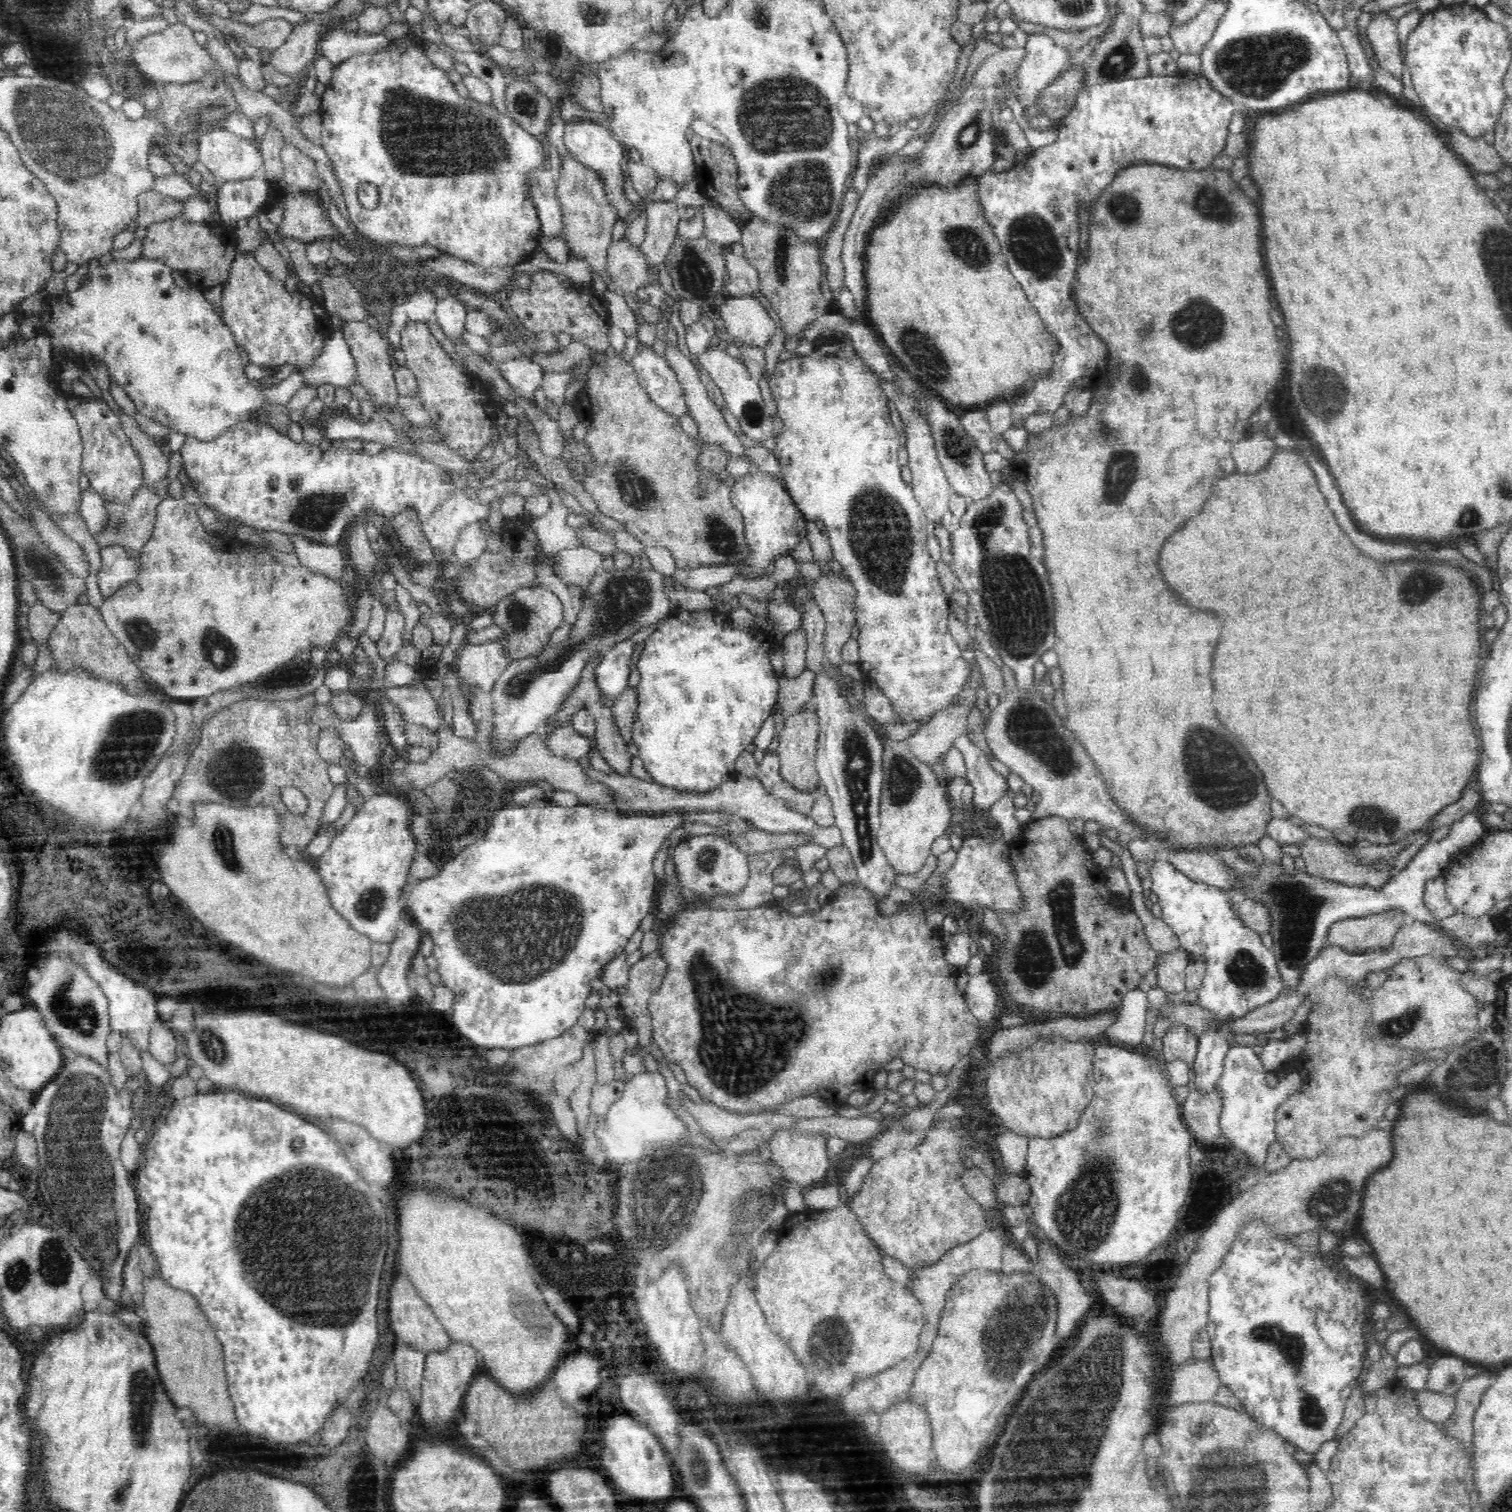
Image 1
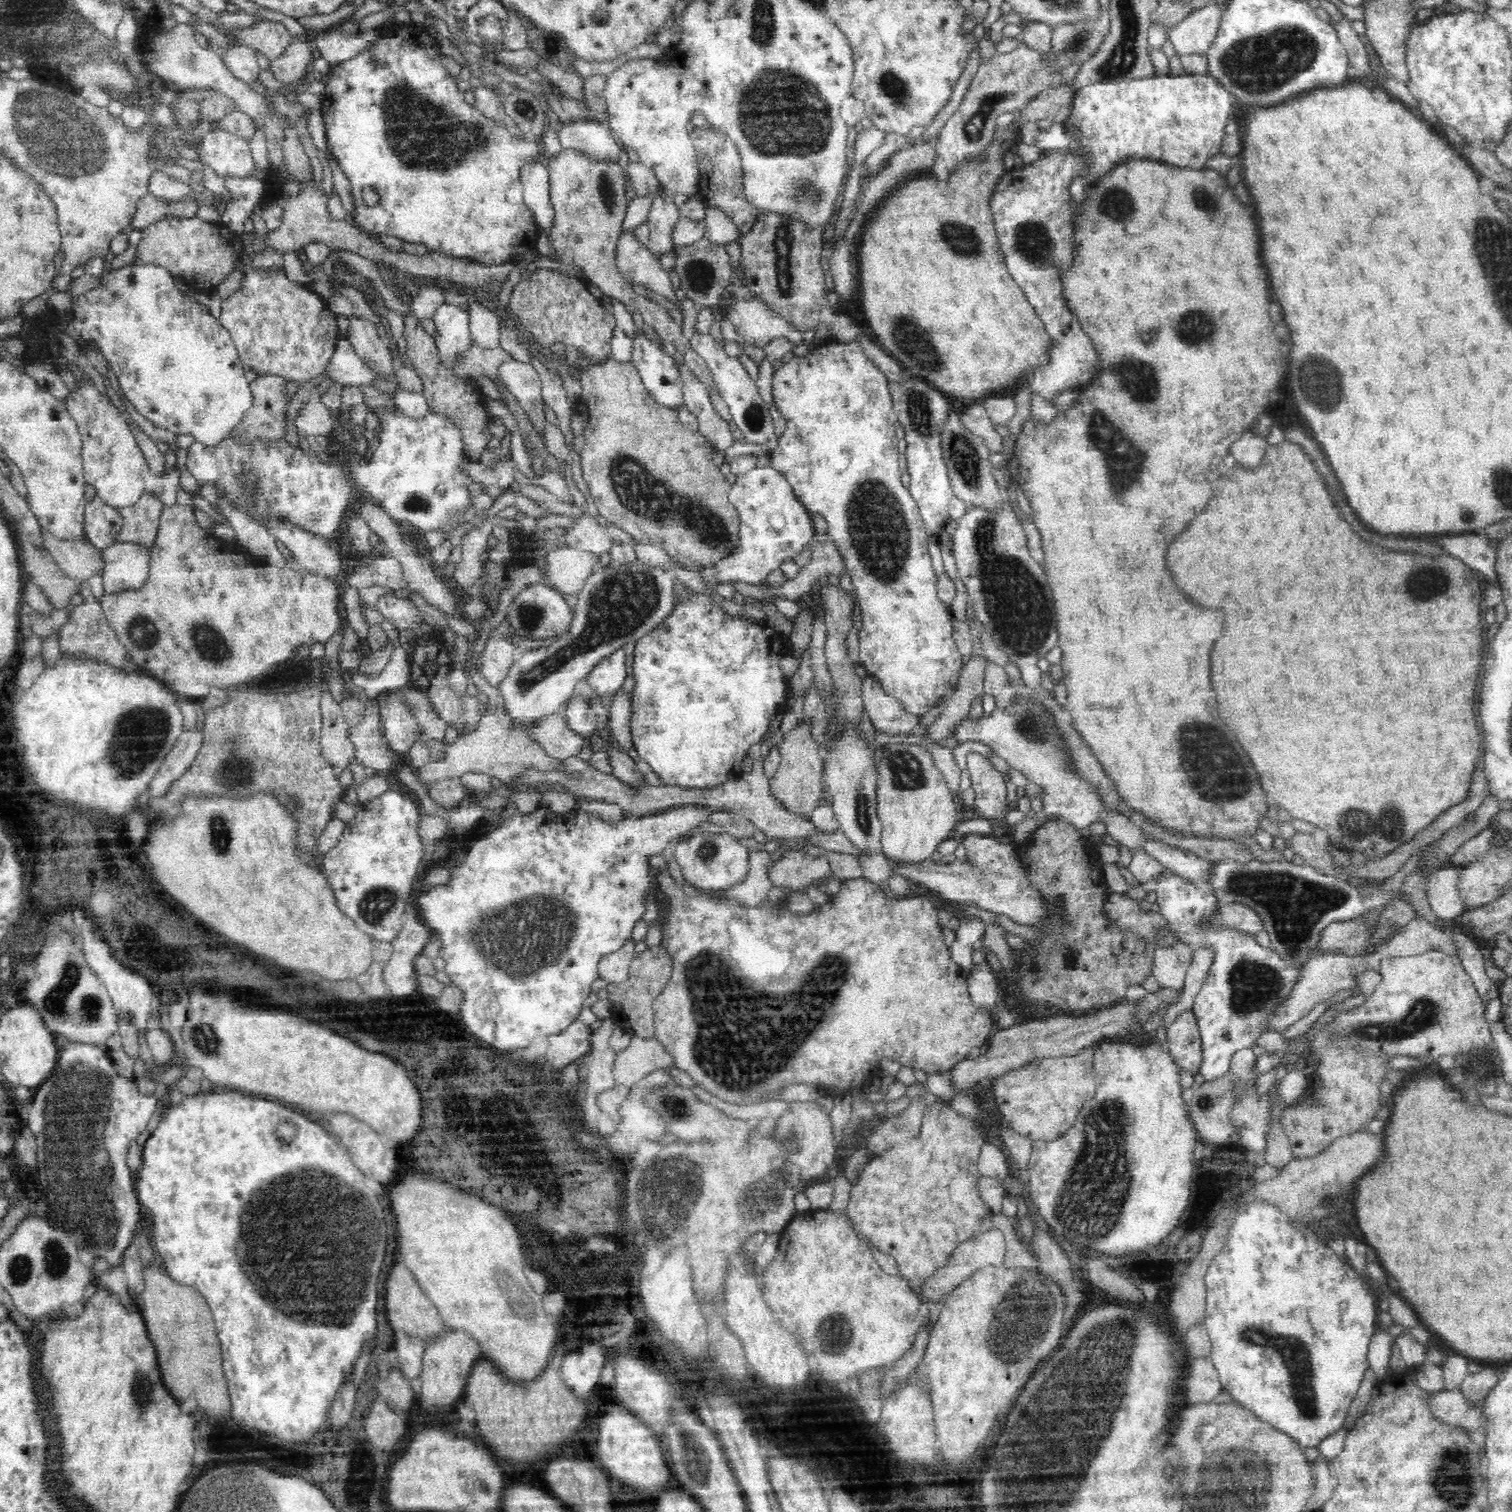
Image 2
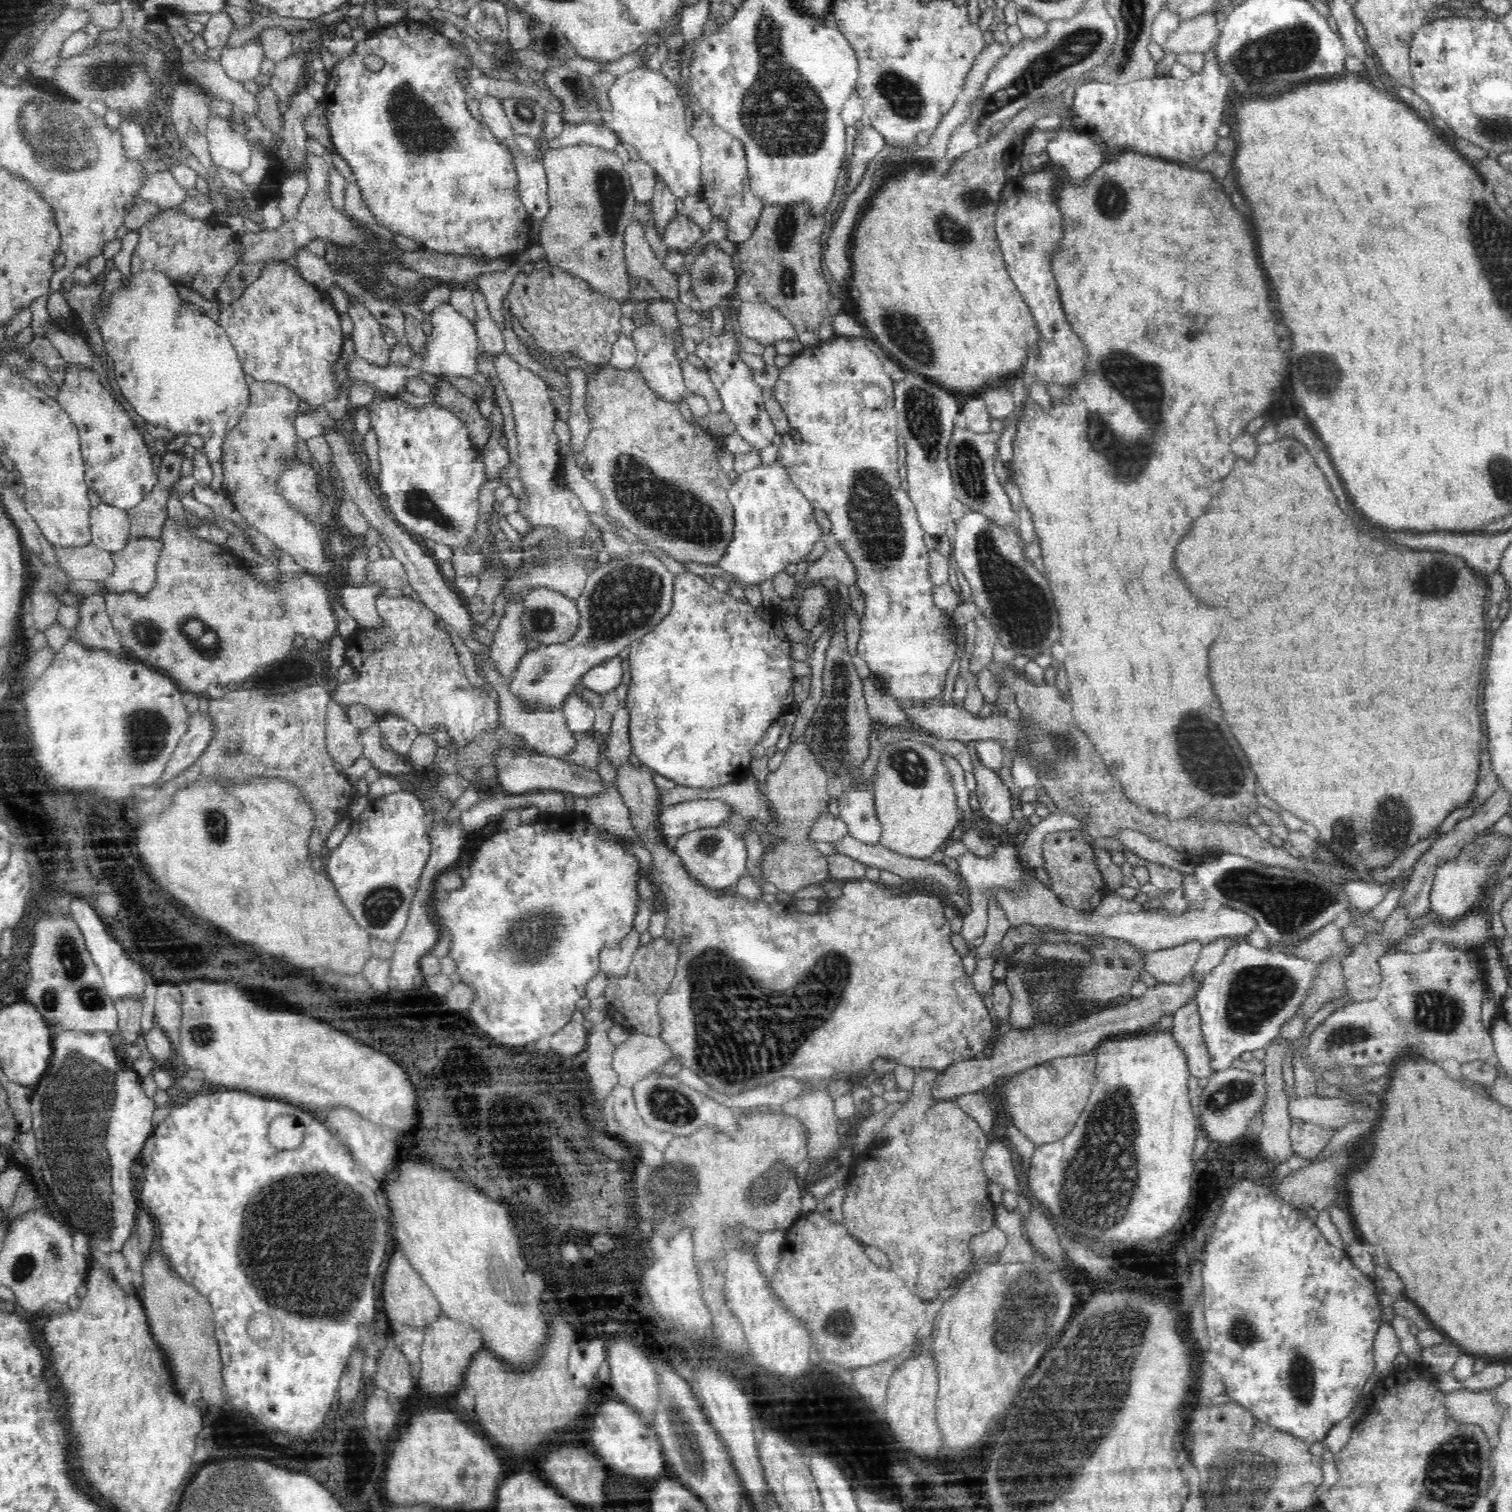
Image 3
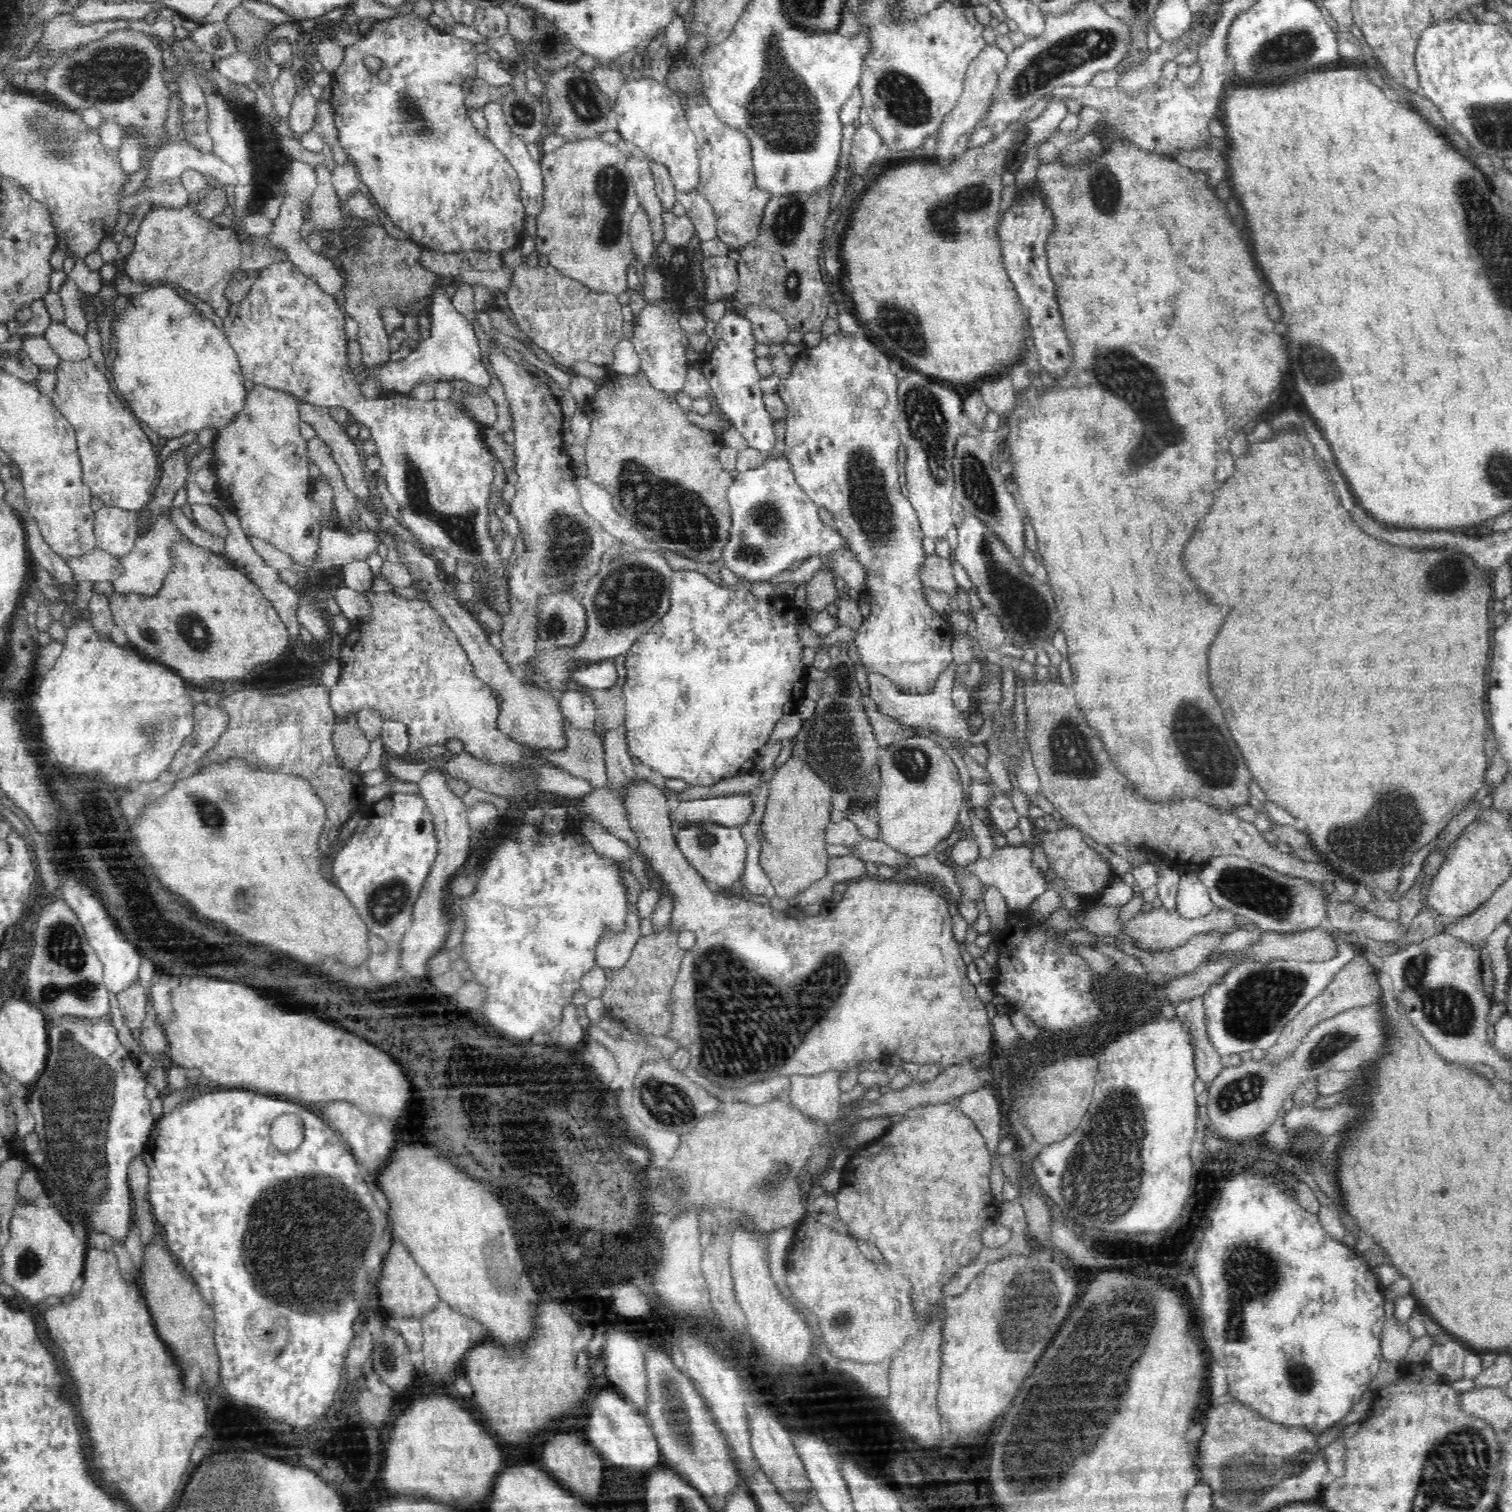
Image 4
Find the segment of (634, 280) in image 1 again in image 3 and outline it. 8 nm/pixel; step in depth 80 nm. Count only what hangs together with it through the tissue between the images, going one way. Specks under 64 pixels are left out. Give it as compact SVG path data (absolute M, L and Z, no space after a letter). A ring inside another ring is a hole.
M632 222L626 227L624 232L624 259L626 272L628 276L637 278L637 280L646 280L650 282L657 292L661 296L672 304L676 305L676 315L681 325L699 325L702 324L702 316L696 315L696 313L690 311L688 306L684 305L680 300L681 292L678 289L678 279L673 273L670 273L665 269L663 257L657 256L653 249L646 243L646 237L644 237L644 225L640 225L636 222Z

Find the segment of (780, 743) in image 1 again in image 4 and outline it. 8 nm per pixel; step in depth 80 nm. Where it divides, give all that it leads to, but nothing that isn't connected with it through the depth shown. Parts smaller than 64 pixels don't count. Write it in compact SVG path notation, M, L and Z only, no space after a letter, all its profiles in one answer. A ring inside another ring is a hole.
M792 754L769 778L770 792L762 820L760 864L765 879L774 885L776 896L789 900L826 876L829 855L823 840L825 824L830 821L833 787L814 770L804 757Z

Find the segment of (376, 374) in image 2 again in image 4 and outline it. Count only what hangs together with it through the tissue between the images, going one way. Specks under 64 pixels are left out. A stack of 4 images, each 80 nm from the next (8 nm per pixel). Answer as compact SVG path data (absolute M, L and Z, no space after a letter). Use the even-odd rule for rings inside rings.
M373 224L363 227L358 236L358 244L346 246L340 255L340 261L346 277L343 290L346 297L344 312L358 322L361 360L368 367L387 362L391 354L388 334L384 321L378 315L378 308L392 306L400 309L411 307L426 296L433 298L433 283L437 275L417 263L422 248L412 240L395 240L384 228Z

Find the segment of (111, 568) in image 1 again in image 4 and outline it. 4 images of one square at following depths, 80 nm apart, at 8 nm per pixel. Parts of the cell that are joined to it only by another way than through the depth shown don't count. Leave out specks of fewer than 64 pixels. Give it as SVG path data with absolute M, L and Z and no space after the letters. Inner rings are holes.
M170 515L158 518L154 529L150 529L144 537L138 537L133 544L133 549L127 555L119 559L122 572L112 579L112 588L118 594L138 593L150 596L158 592L162 586L163 578L171 566L170 547L178 538L188 538L180 533L180 530L170 519Z

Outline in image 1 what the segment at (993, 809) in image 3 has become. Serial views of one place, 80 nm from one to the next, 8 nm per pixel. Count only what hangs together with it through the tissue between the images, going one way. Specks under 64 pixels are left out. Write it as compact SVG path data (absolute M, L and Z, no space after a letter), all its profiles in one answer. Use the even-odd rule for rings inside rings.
M967 734L956 738L952 746L964 756L966 778L974 790L972 809L987 812L992 804L1011 790L1006 778L994 770L984 750L972 743Z

